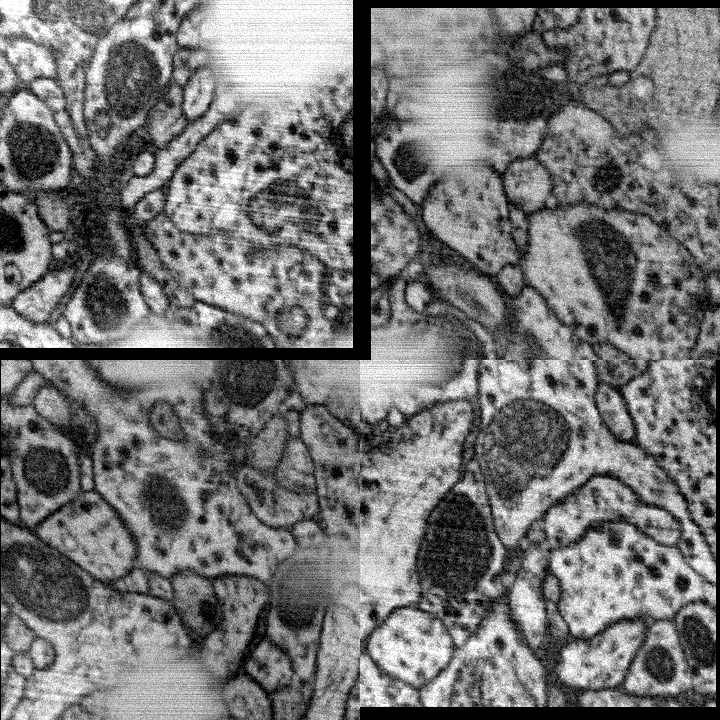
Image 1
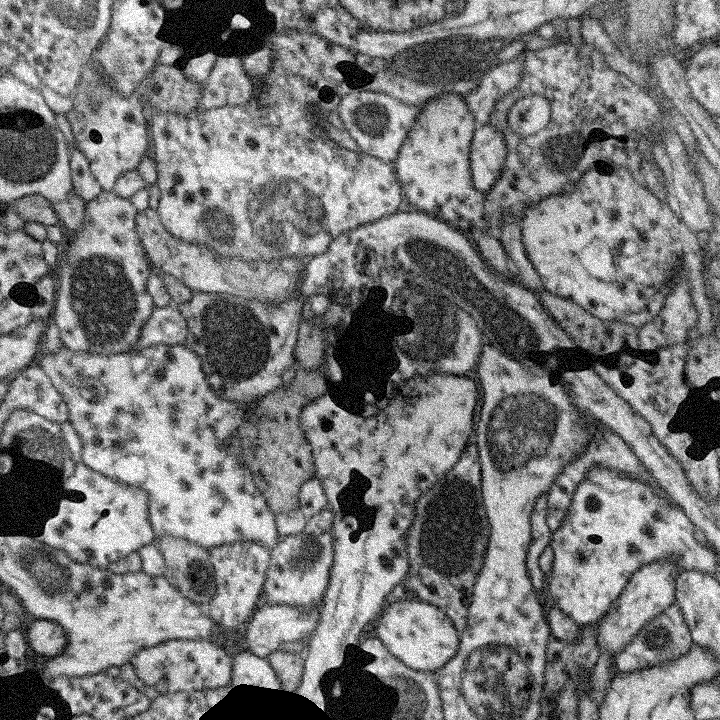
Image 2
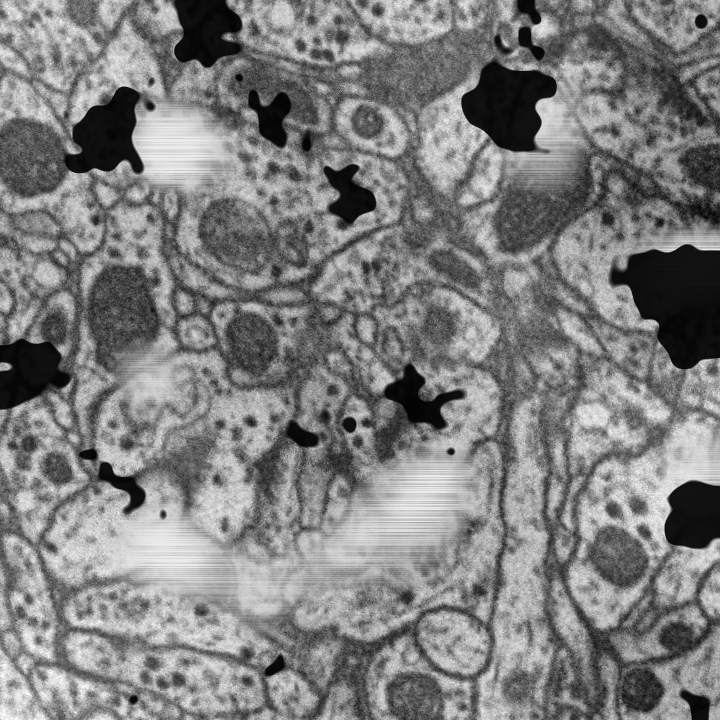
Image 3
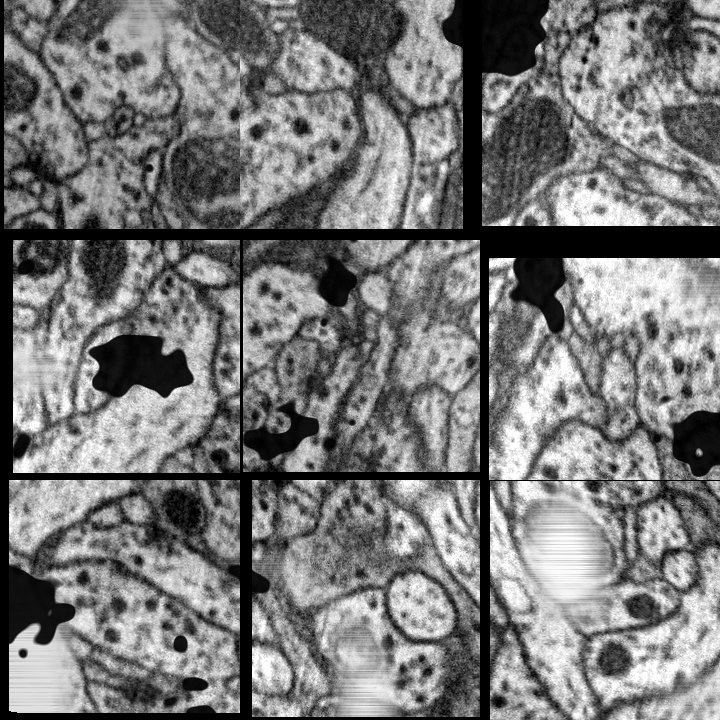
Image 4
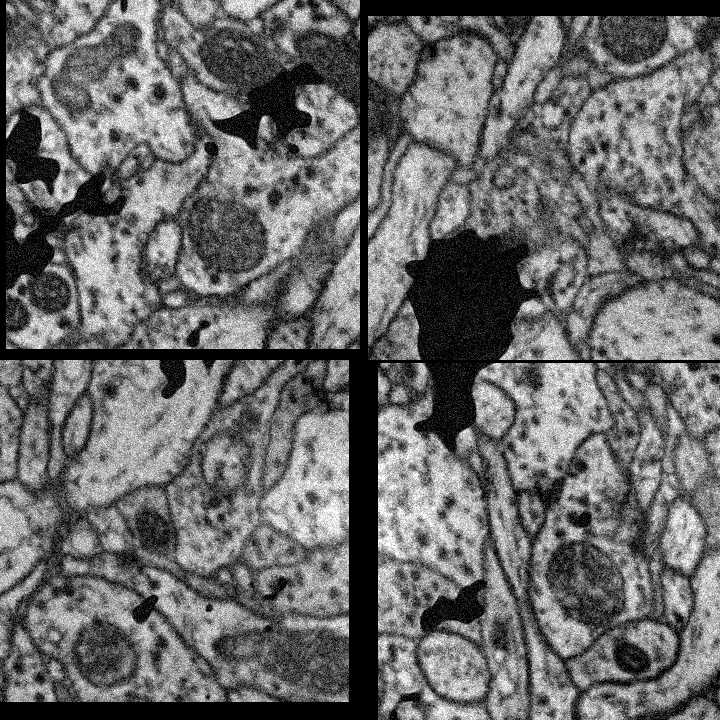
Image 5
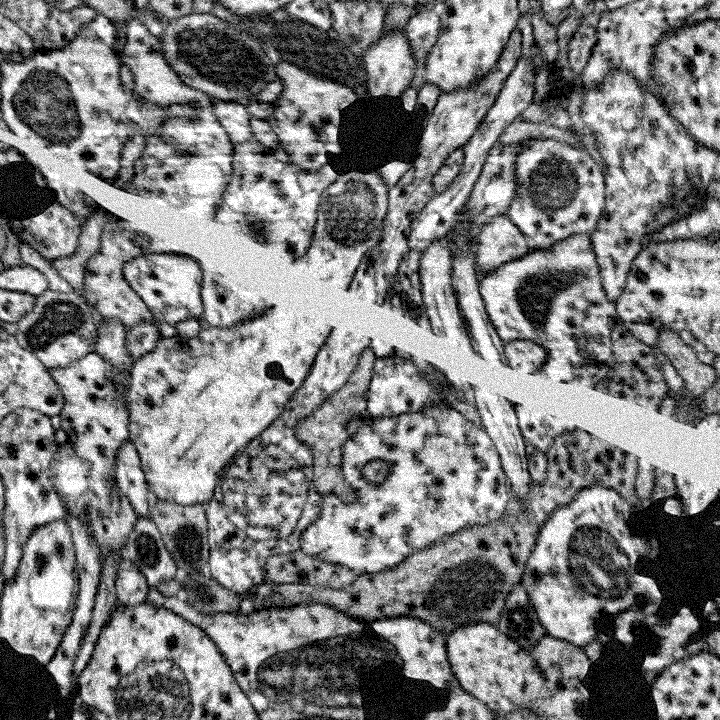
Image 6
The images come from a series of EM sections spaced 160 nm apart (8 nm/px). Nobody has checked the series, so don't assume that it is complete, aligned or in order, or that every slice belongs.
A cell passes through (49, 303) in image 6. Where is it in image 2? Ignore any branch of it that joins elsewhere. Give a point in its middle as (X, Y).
(13, 352)

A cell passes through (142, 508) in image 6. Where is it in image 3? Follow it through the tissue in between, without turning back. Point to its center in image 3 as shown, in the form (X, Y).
(185, 408)

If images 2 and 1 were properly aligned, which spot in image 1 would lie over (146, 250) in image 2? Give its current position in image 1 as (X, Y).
(151, 259)

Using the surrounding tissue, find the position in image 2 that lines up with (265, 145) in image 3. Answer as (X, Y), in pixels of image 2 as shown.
(251, 137)

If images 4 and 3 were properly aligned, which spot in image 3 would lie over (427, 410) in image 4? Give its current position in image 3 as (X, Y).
(472, 451)

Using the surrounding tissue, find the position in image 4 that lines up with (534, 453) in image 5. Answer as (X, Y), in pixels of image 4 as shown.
(503, 426)

